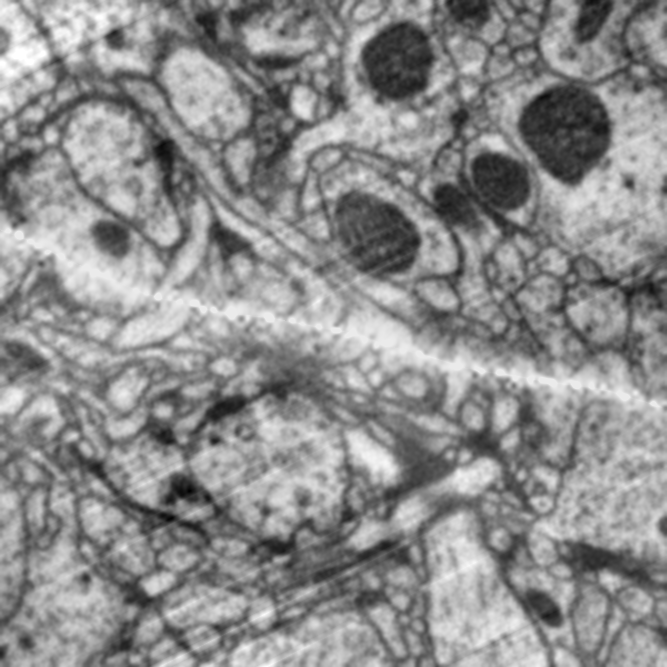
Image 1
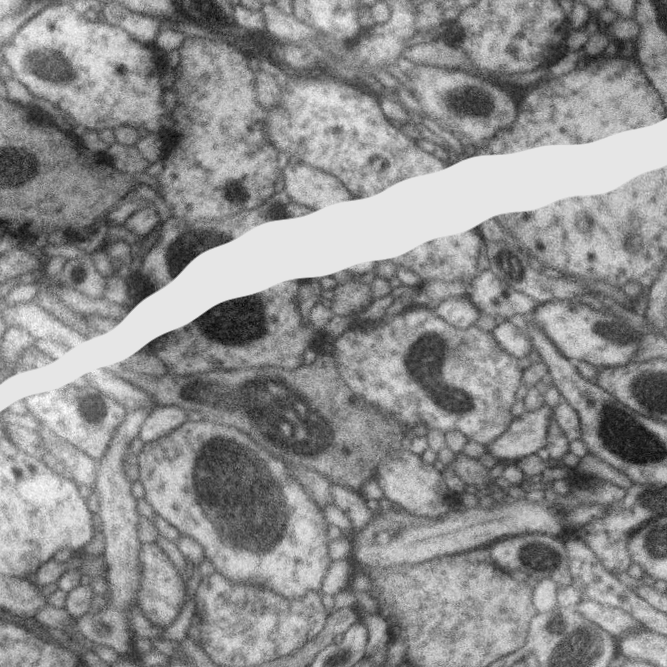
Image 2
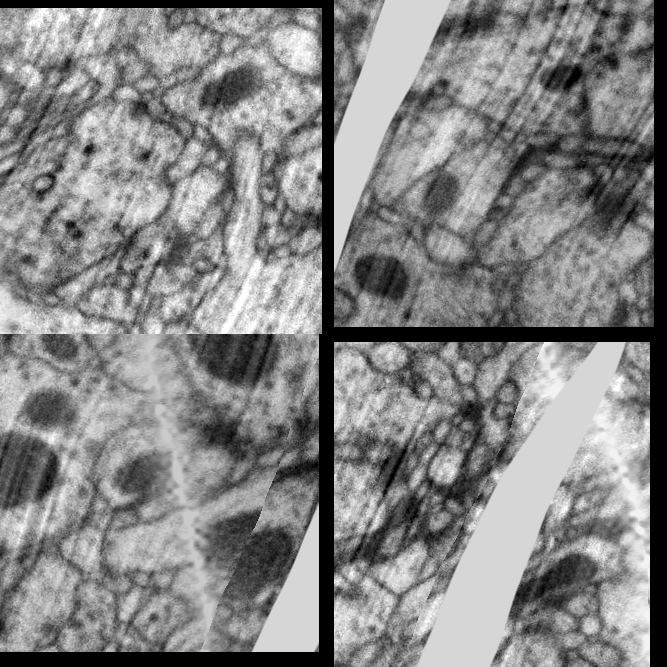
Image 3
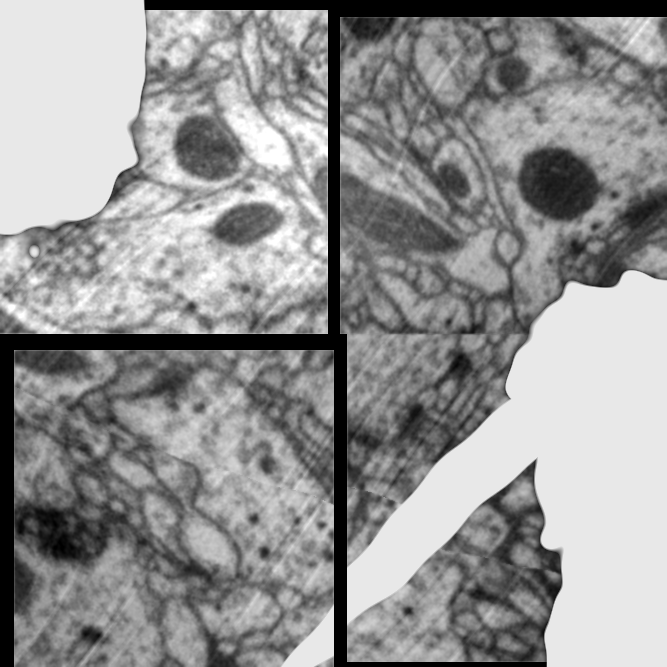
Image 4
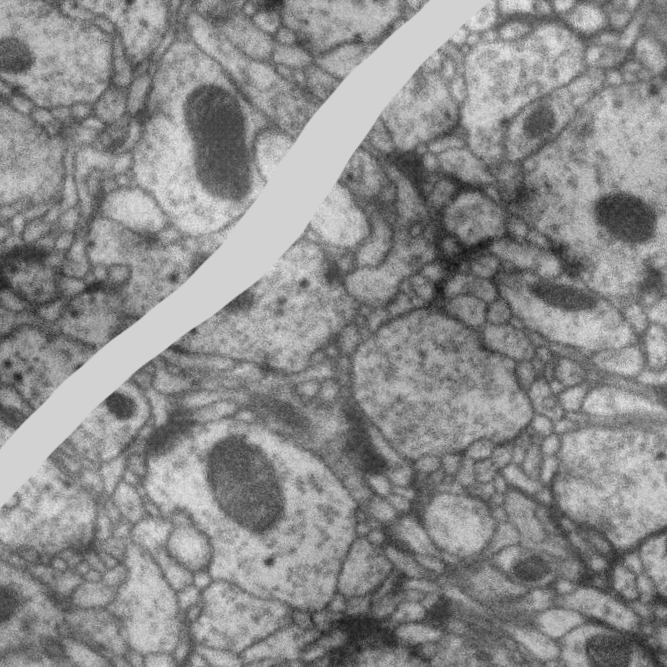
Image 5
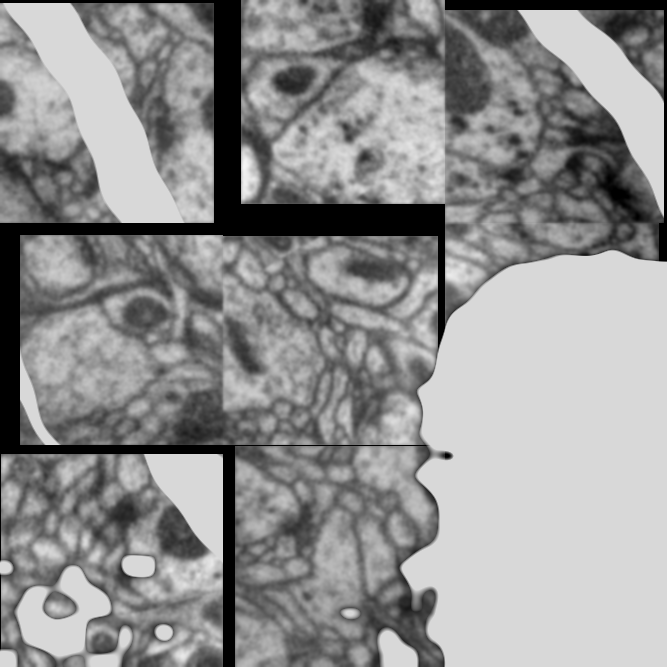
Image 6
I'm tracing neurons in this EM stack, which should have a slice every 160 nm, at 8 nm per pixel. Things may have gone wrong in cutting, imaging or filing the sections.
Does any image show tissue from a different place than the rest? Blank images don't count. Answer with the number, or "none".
none

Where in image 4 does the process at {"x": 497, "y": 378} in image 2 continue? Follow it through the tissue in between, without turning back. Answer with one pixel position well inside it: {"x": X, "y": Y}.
{"x": 378, "y": 374}

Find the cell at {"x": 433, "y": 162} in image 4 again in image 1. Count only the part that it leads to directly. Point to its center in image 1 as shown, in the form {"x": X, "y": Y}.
{"x": 494, "y": 170}

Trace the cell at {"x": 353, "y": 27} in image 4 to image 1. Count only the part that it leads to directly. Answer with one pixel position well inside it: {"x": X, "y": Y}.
{"x": 397, "y": 62}

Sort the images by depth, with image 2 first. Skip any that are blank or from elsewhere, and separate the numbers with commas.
2, 6, 5, 4, 3, 1

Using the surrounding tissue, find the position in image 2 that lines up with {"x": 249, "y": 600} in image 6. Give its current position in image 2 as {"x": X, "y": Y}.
{"x": 41, "y": 632}

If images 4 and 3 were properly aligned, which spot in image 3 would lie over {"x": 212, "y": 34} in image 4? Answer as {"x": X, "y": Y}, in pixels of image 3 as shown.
{"x": 453, "y": 66}

